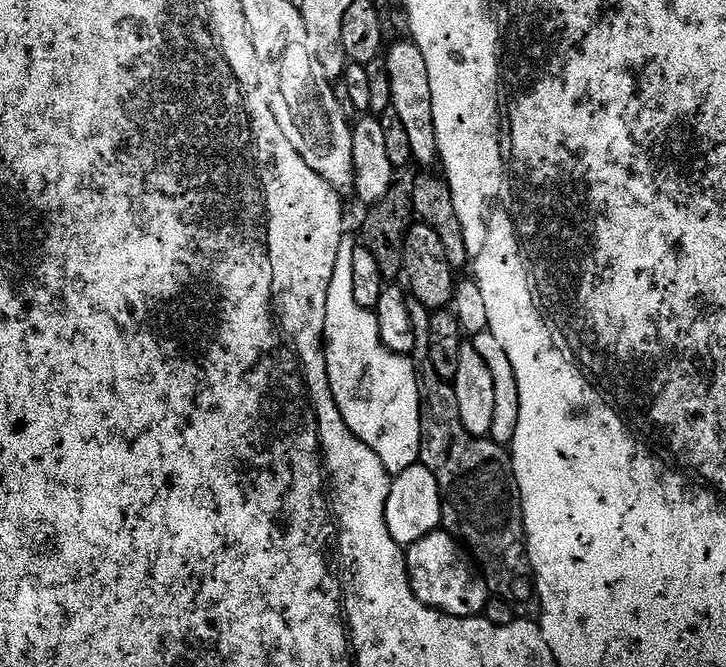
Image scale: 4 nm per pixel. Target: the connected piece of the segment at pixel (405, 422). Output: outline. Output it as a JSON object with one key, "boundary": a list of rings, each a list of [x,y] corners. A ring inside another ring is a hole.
{"boundary":[[[342,250],[334,268],[334,278],[330,284],[326,300],[326,326],[322,337],[324,357],[328,374],[328,385],[332,390],[332,399],[336,401],[348,429],[363,444],[370,446],[389,474],[398,474],[410,466],[421,463],[420,443],[424,440],[420,414],[422,411],[422,380],[415,371],[408,372],[407,363],[388,364],[390,353],[380,333],[380,318],[370,308],[358,306],[354,298],[354,258],[352,252]]]}

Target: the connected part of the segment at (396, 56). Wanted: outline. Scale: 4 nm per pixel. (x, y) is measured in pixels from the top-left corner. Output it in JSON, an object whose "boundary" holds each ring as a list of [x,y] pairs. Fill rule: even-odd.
{"boundary":[[[415,42],[407,43],[396,44],[393,48],[391,45],[386,52],[388,77],[392,82],[391,111],[396,112],[395,119],[404,127],[406,134],[410,134],[413,161],[421,160],[424,164],[434,162],[436,164],[441,153],[439,142],[436,140],[435,116],[432,113],[430,74],[426,68],[426,58],[422,58],[422,50],[418,50]]]}

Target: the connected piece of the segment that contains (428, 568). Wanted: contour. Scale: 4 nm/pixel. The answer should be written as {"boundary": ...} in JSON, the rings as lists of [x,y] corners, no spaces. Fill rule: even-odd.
{"boundary":[[[446,530],[431,532],[407,549],[408,577],[412,592],[428,608],[446,616],[476,618],[490,601],[490,589],[477,565],[470,559],[459,540]]]}

